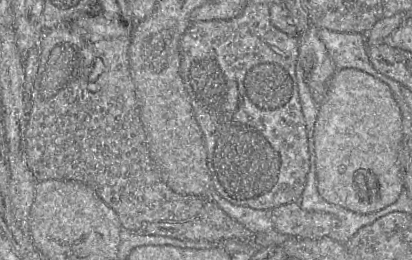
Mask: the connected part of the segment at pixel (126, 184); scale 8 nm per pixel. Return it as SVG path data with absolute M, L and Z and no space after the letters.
M42 17L42 37L41 37L41 46L40 46L40 59L39 59L39 66L37 69L37 73L34 79L33 83L33 88L32 88L32 94L31 94L31 111L29 113L29 120L26 125L25 129L25 153L26 153L26 159L27 159L27 166L32 172L34 179L36 182L44 181L44 180L50 180L50 179L56 179L56 180L76 180L81 183L86 184L87 186L91 187L97 195L109 206L111 207L116 214L118 215L118 218L120 220L122 229L127 229L133 232L137 232L140 234L145 234L145 235L158 235L158 236L165 236L165 237L170 237L170 238L175 238L178 240L182 241L208 241L208 242L217 242L217 241L222 241L222 240L236 240L240 242L251 242L255 236L252 232L250 232L247 228L245 228L242 224L238 223L237 221L233 220L229 216L227 216L212 200L210 199L205 199L202 196L194 196L194 195L184 195L184 194L179 194L174 192L172 189L170 189L164 181L161 179L159 174L154 168L154 165L152 163L150 154L149 154L149 149L147 145L147 139L146 139L146 134L145 130L143 128L143 125L140 120L140 115L139 115L139 106L138 106L138 101L137 97L135 94L135 86L134 82L131 76L130 72L130 66L129 66L129 57L128 57L128 50L130 46L130 38L105 38L100 35L99 32L94 32L93 26L88 26L87 25L87 20L88 18L77 18L76 20L73 21L67 21L64 23L60 23L51 30L45 30L43 29L43 17Z

